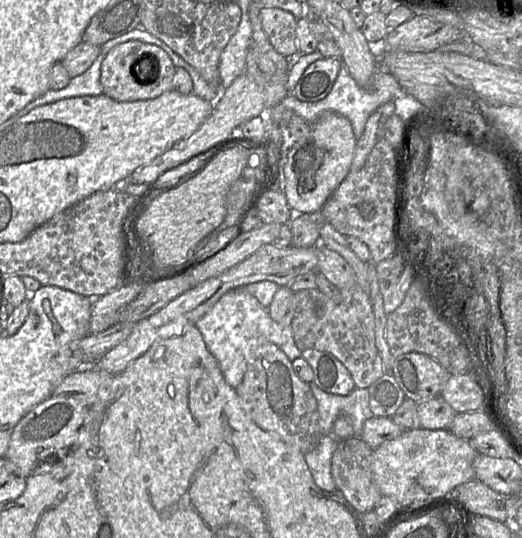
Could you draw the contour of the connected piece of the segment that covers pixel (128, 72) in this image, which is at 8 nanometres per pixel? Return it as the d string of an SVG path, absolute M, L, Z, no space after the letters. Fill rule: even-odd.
M130 40L112 48L101 65L103 94L119 102L154 99L173 89L176 71L172 59L160 47Z

